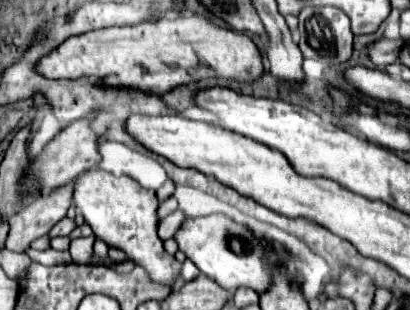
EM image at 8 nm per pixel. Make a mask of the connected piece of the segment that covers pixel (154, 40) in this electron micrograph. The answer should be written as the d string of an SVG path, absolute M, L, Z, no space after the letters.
M180 16L180 18L160 18L158 22L142 22L136 26L114 26L114 28L100 28L92 30L80 36L70 36L64 40L58 48L54 48L50 54L42 56L36 62L36 72L44 78L56 80L56 78L66 78L66 80L76 80L76 78L90 78L90 80L102 80L104 86L114 86L114 88L132 88L136 86L138 90L146 94L156 94L162 96L174 86L180 84L190 84L190 82L200 82L204 78L236 78L240 82L250 82L262 74L262 54L254 46L254 42L246 34L238 34L226 28L218 28L206 18L200 16Z

